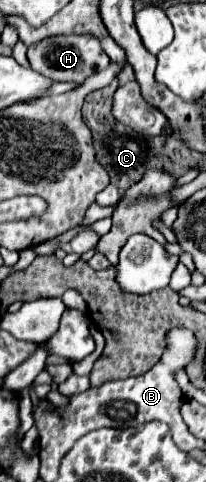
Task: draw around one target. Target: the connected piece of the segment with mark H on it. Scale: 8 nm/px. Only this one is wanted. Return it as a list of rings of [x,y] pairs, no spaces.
[[[65,34],[55,38],[45,38],[43,42],[37,42],[35,46],[29,46],[29,64],[35,72],[51,78],[53,82],[75,82],[81,84],[85,78],[89,78],[95,72],[101,72],[109,66],[109,58],[101,48],[99,38],[91,34]]]

